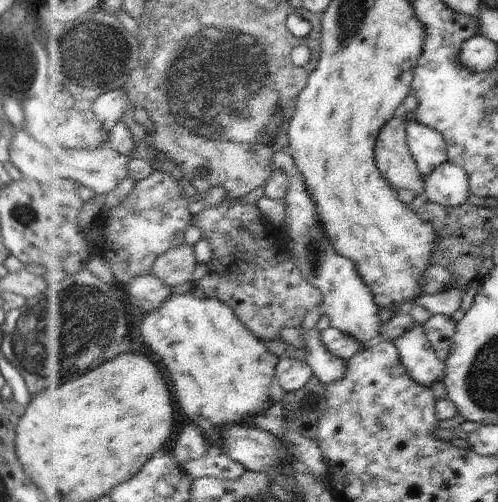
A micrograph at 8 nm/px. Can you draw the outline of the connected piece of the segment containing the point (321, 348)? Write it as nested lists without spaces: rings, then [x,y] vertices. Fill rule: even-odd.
[[[313,328],[302,334],[306,341],[306,359],[313,366],[316,376],[319,376],[328,386],[344,380],[349,373],[350,361],[336,356],[323,341],[323,331]]]

